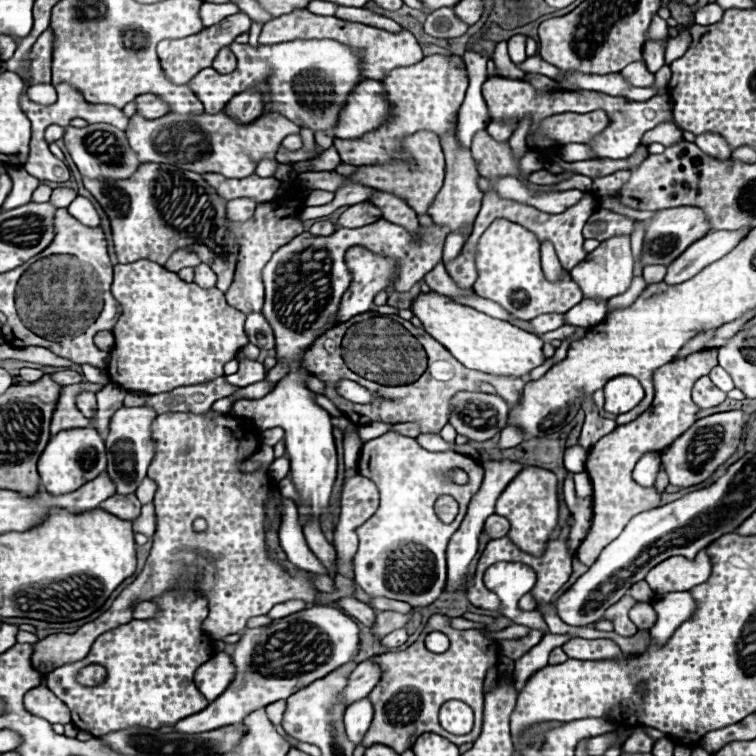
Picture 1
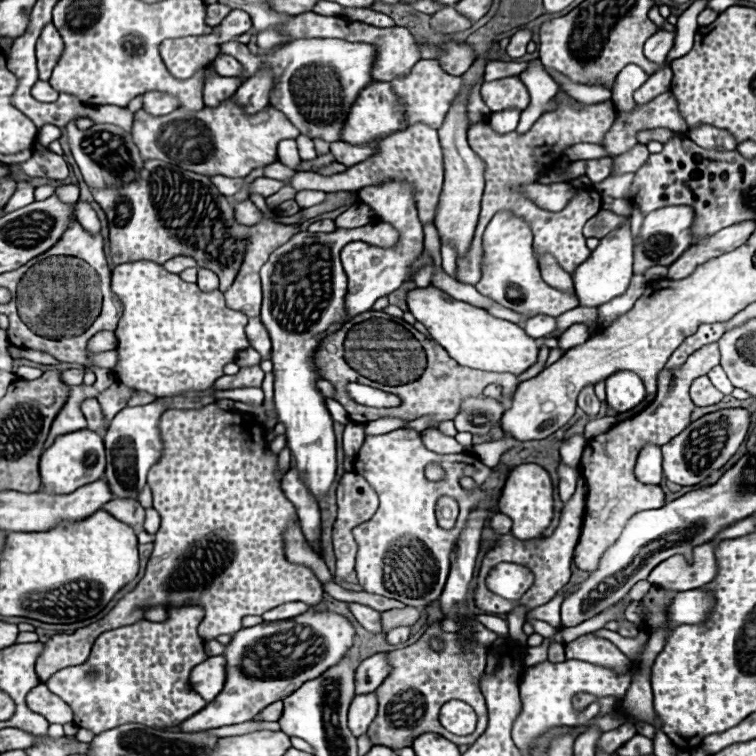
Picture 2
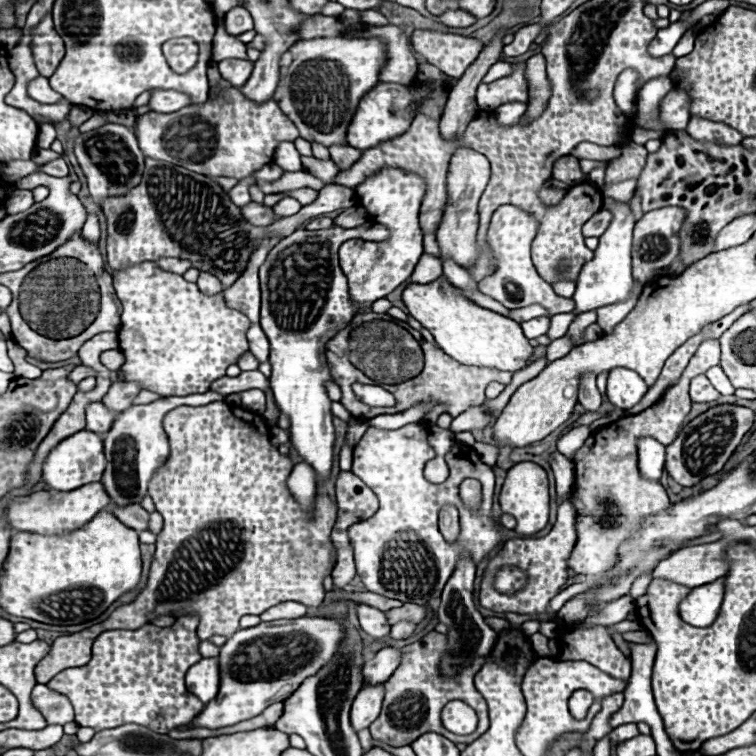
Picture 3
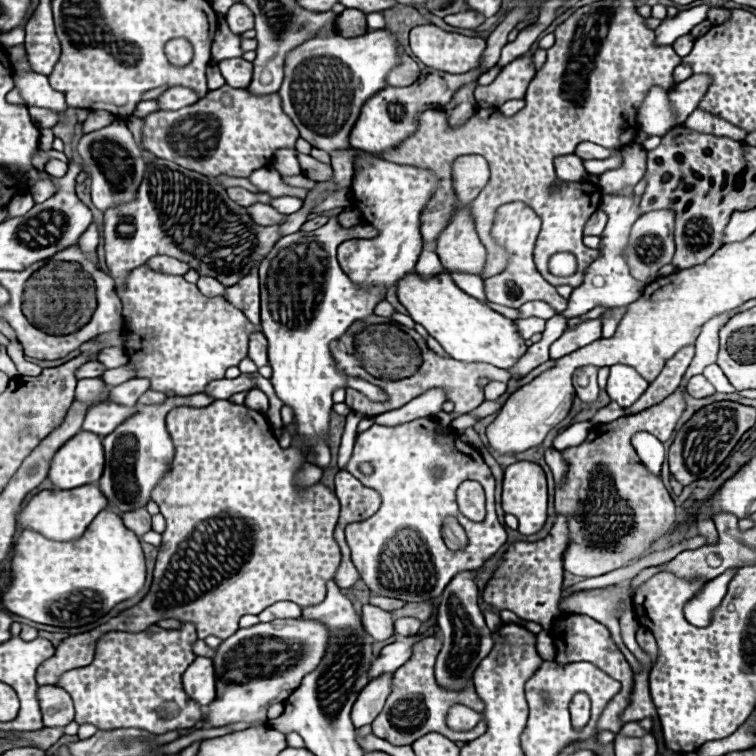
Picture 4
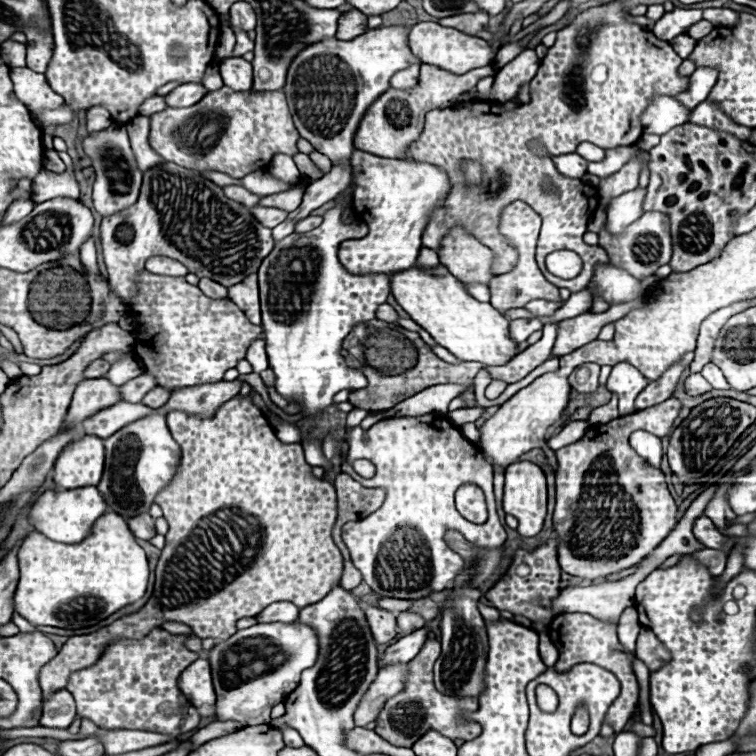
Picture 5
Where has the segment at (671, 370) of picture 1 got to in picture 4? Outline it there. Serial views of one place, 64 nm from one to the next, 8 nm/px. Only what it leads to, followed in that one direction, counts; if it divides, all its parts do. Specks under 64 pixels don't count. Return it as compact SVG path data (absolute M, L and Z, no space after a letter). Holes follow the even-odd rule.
M728 310L720 316L714 316L710 318L704 326L702 326L702 332L696 340L696 356L692 360L692 364L688 366L686 374L684 374L684 382L682 386L686 386L686 382L694 376L694 374L702 374L702 370L710 364L716 362L716 354L718 354L718 330L724 326L724 322L734 314L736 310ZM678 388L652 408L608 424L596 424L580 446L562 450L568 472L564 482L556 486L556 514L566 516L568 520L568 546L564 552L566 572L594 578L628 566L646 556L652 544L674 526L676 504L664 482L644 470L630 438L642 430L660 440L672 438L684 408L684 396Z

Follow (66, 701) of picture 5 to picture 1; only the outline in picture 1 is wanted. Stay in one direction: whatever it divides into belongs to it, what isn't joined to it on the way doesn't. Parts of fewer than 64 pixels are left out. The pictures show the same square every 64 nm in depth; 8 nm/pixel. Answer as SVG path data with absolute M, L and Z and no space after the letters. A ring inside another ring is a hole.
M36 686L24 696L24 706L28 712L48 720L50 724L68 724L70 710L62 700L58 700L46 686Z

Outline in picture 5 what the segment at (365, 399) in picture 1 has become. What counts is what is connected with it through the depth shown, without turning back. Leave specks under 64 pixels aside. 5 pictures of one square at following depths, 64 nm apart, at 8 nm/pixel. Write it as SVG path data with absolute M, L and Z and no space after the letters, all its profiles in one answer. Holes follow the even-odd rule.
M350 180L346 192L340 192L340 200L330 208L322 218L322 224L306 234L288 236L280 240L270 256L262 262L258 270L260 282L260 302L262 302L262 328L266 340L266 352L270 368L276 374L276 390L286 400L296 400L302 404L304 418L318 418L322 410L332 404L332 398L340 390L360 390L366 388L366 376L354 368L348 368L344 356L340 356L342 340L358 324L368 324L376 318L376 310L388 298L388 276L386 274L350 274L338 260L338 248L344 240L364 238L368 234L366 224L346 224L342 216L352 210L352 190L354 182Z

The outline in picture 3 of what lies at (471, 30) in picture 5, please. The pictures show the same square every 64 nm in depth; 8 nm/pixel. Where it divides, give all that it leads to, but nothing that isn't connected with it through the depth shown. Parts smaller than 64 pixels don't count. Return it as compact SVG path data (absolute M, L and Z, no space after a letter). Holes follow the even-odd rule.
M454 10L454 12L444 12L442 16L438 16L440 22L444 26L450 26L450 28L468 28L476 22L474 16L470 16L468 12L462 12L462 10Z

